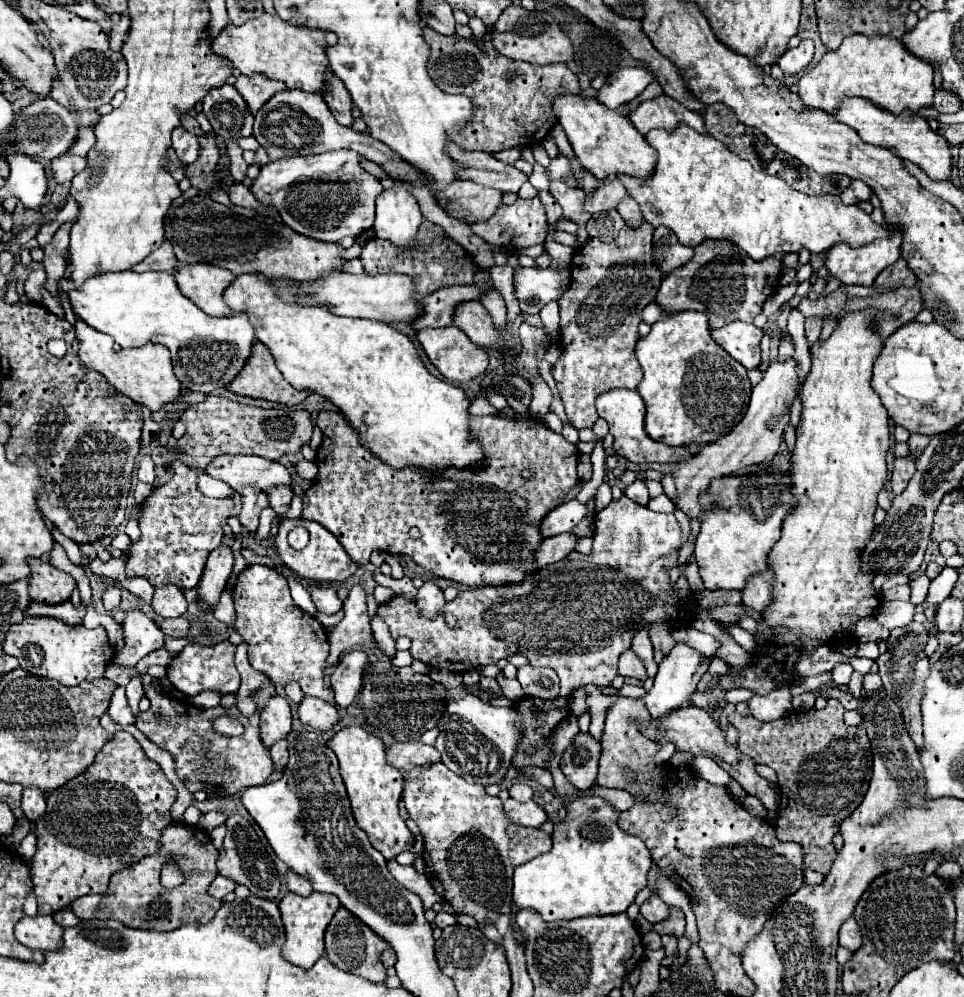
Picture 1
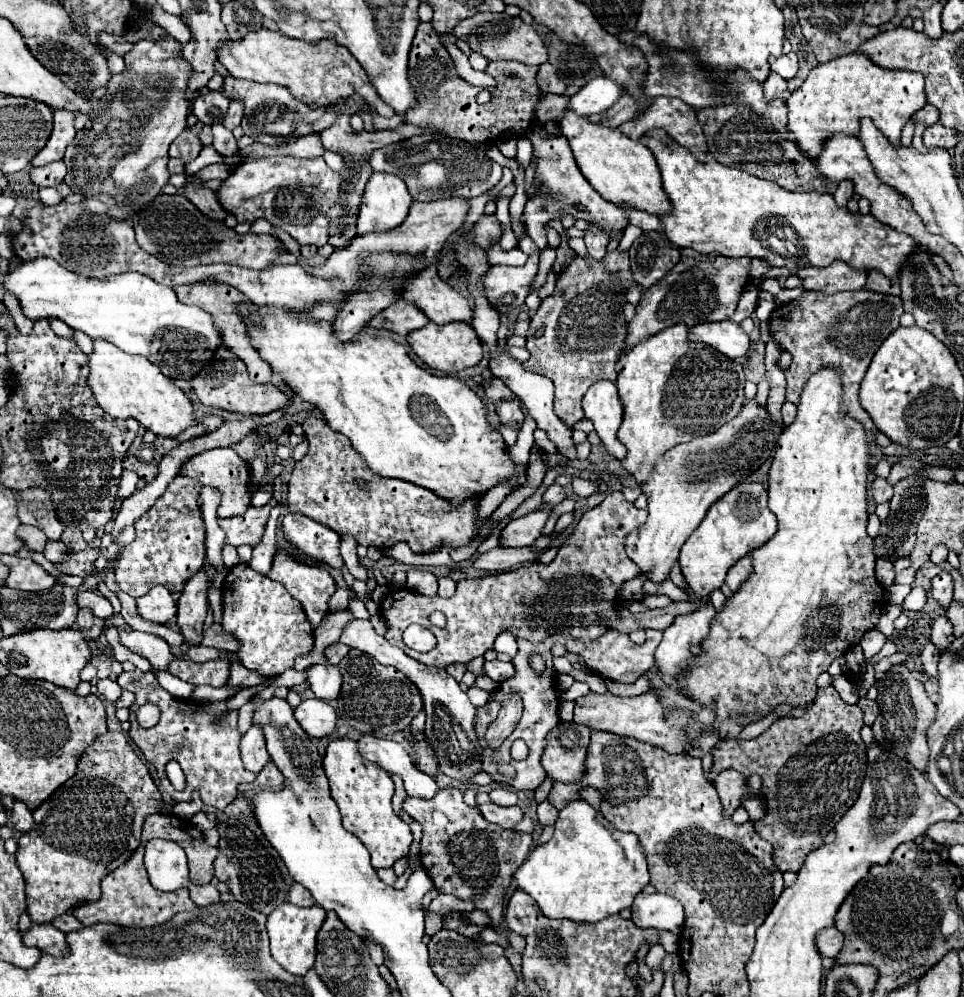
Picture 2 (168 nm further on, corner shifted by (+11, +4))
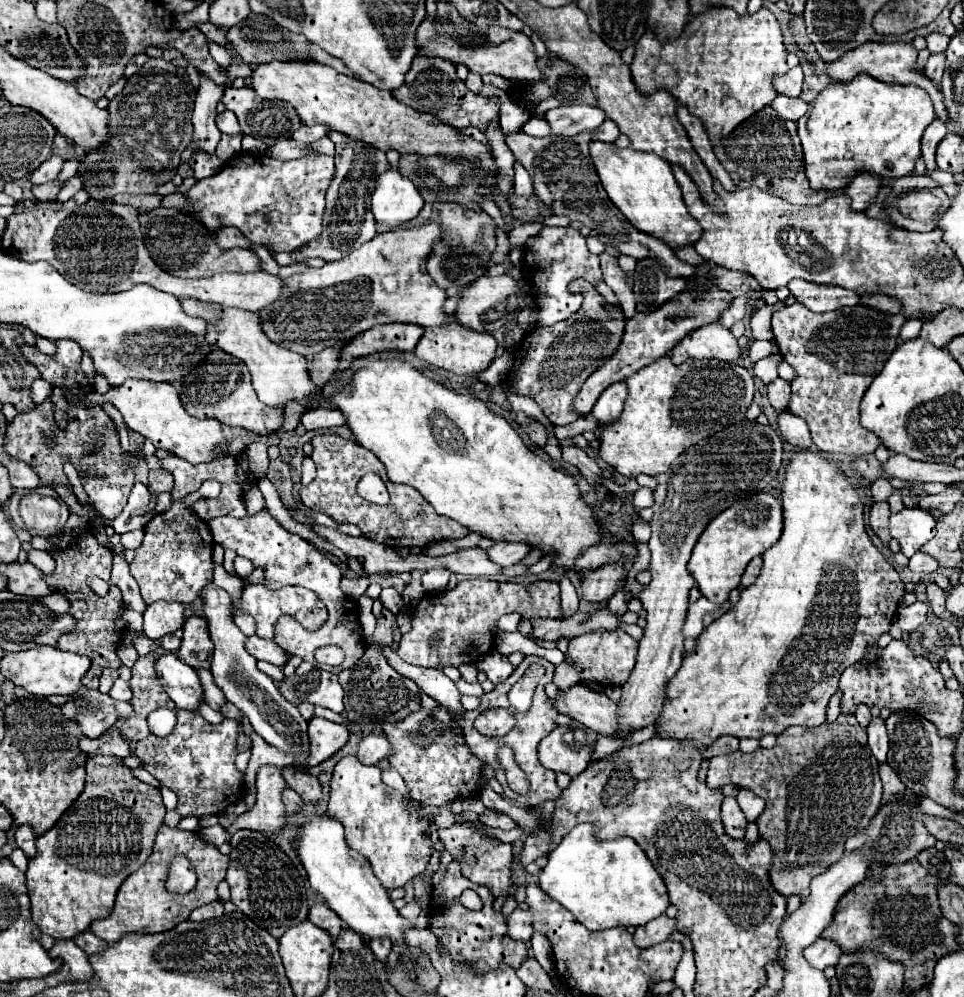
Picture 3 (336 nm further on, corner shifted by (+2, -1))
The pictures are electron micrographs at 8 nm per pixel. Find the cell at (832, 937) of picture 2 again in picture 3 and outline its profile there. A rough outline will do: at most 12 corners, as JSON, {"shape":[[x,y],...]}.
{"shape":[[818,938],[802,954],[818,970],[836,966],[842,950]]}

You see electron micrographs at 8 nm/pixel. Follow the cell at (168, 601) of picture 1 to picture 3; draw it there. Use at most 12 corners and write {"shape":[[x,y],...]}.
{"shape":[[154,602],[144,612],[144,634],[158,640],[184,624],[184,606]]}

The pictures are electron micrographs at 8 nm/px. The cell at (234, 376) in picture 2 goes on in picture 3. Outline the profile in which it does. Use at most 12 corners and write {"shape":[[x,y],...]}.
{"shape":[[212,348],[180,384],[194,418],[258,436],[282,410],[258,400],[246,364]]}

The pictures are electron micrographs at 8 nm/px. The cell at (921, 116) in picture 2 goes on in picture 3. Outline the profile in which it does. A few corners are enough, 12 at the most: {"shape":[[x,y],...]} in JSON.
{"shape":[[938,118],[922,136],[922,158],[928,174],[936,170],[936,146],[946,136]]}

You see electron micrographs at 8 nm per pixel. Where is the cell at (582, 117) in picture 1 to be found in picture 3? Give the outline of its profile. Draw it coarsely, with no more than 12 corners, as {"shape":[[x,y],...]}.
{"shape":[[590,142],[606,194],[670,248],[702,228],[666,160]]}

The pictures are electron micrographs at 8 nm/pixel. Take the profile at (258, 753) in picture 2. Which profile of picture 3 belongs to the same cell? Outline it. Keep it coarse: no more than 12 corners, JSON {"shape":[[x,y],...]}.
{"shape":[[262,766],[256,806],[226,830],[248,828],[280,834],[284,778],[280,768]]}

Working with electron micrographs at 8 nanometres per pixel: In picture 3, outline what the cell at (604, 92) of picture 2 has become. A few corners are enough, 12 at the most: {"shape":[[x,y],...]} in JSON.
{"shape":[[568,104],[544,114],[552,134],[576,136],[604,122],[598,106]]}

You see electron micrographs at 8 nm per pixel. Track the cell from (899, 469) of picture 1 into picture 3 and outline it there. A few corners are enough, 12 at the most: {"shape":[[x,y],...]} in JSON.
{"shape":[[876,502],[870,510],[870,528],[884,546],[890,544],[890,508]]}

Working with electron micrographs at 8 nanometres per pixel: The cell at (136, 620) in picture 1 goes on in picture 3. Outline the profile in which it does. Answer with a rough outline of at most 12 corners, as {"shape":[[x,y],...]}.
{"shape":[[176,652],[156,662],[166,694],[178,708],[198,712],[204,690],[194,668]]}

